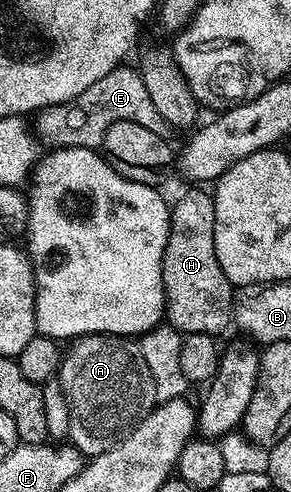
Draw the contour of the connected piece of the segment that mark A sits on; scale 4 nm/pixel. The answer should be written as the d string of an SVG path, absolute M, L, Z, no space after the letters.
M82 335L72 340L61 357L59 380L70 413L70 433L68 442L85 457L107 453L122 437L128 433L143 417L147 417L157 406L155 381L147 361L143 361L140 342L119 335Z

